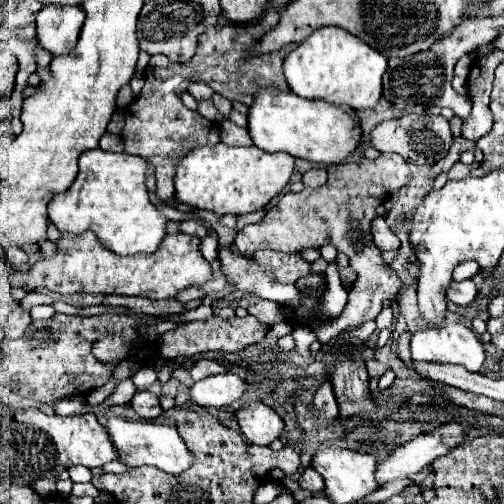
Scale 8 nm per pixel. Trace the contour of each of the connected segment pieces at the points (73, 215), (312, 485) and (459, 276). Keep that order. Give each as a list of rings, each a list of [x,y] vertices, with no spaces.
[[[102,149],[80,155],[80,171],[68,191],[54,195],[48,203],[48,217],[62,233],[84,233],[92,229],[96,237],[118,255],[154,253],[166,237],[168,219],[158,211],[146,189],[148,163],[138,155],[112,153]]]
[[[306,467],[306,469],[302,471],[298,483],[300,483],[304,489],[312,491],[312,493],[318,493],[318,491],[324,489],[324,481],[320,479],[320,475],[318,475],[318,471],[316,471],[314,467]]]
[[[464,261],[454,269],[454,281],[464,281],[464,279],[472,279],[476,273],[480,271],[476,261]]]

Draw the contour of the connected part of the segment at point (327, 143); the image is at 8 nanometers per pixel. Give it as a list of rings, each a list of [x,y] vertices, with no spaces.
[[[262,87],[254,93],[254,101],[248,107],[248,133],[256,147],[264,149],[266,153],[290,153],[292,157],[300,157],[312,163],[340,163],[344,161],[360,141],[360,125],[352,117],[352,113],[340,105],[326,103],[322,99],[300,99],[294,91],[282,91],[278,87]]]

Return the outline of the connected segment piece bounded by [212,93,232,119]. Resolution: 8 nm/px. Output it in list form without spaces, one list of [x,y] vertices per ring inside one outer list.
[[[217,93],[213,95],[212,101],[224,119],[228,119],[232,110],[232,102]]]

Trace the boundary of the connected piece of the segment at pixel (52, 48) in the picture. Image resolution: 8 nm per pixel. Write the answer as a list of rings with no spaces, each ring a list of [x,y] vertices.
[[[46,5],[36,17],[38,43],[53,56],[74,49],[84,23],[84,11],[68,5]]]

